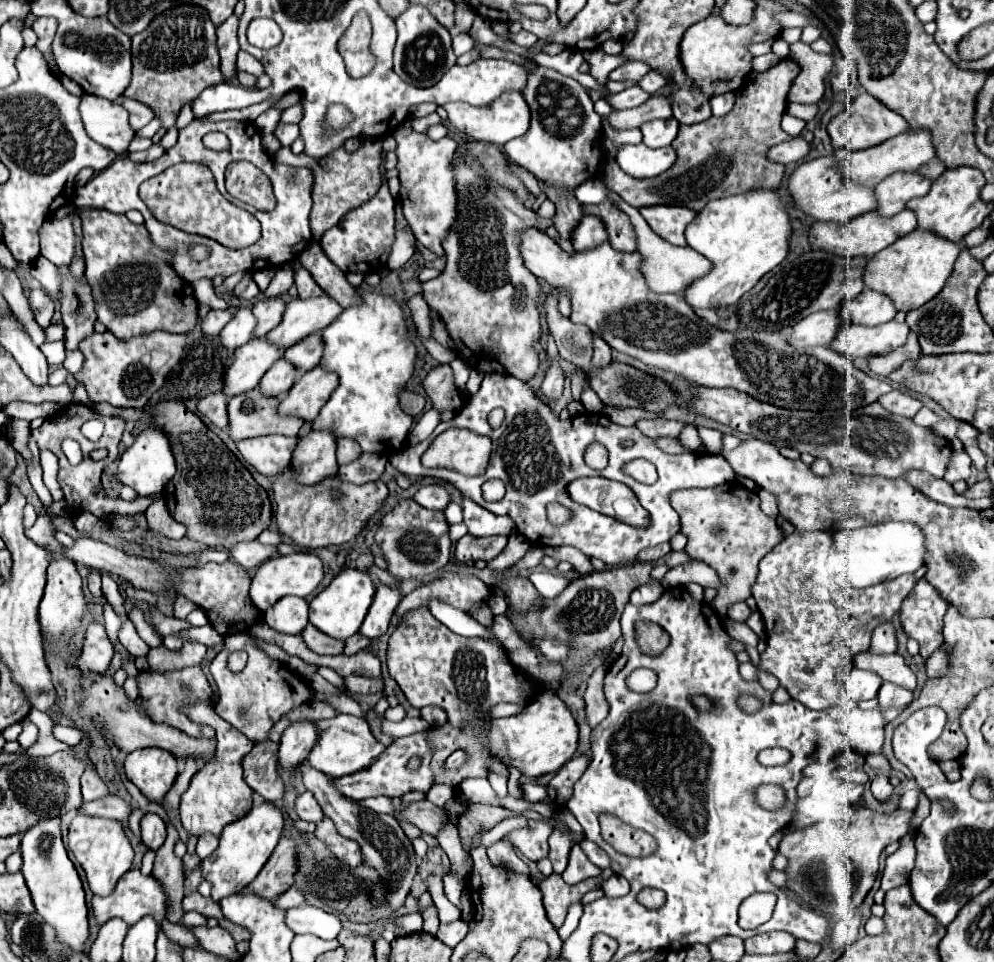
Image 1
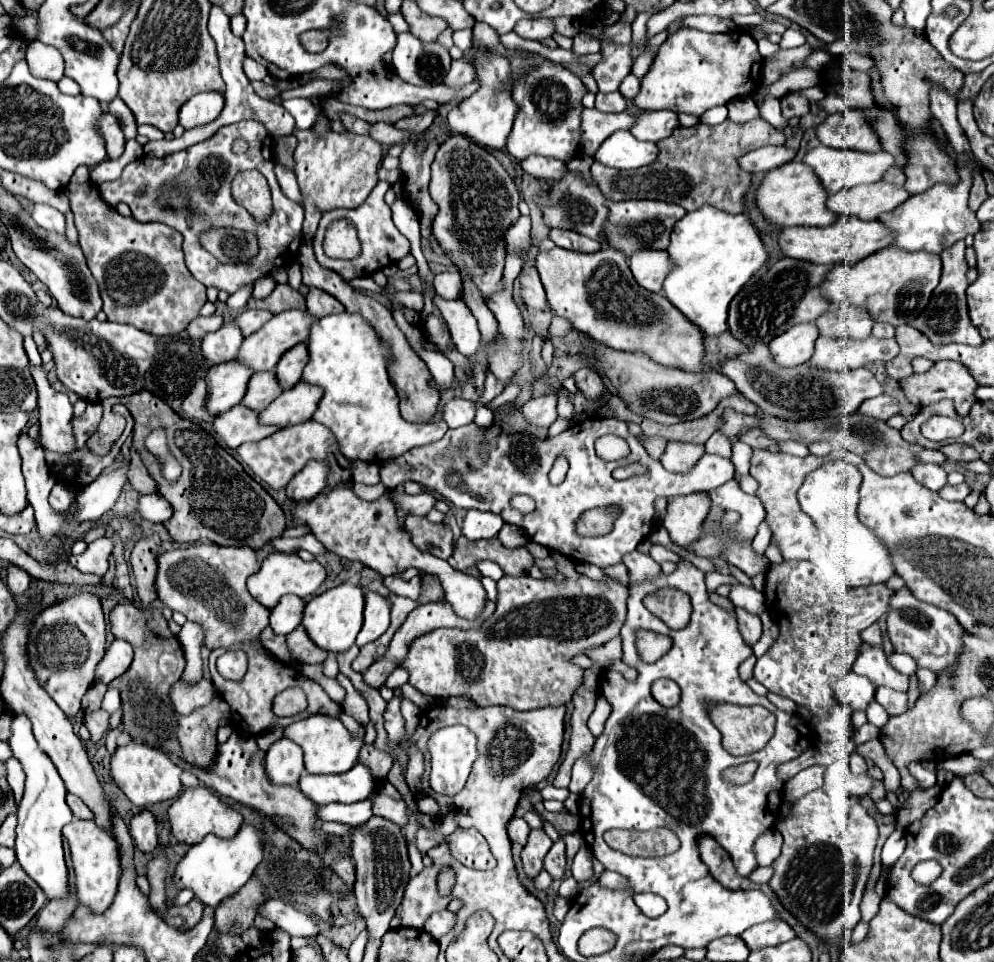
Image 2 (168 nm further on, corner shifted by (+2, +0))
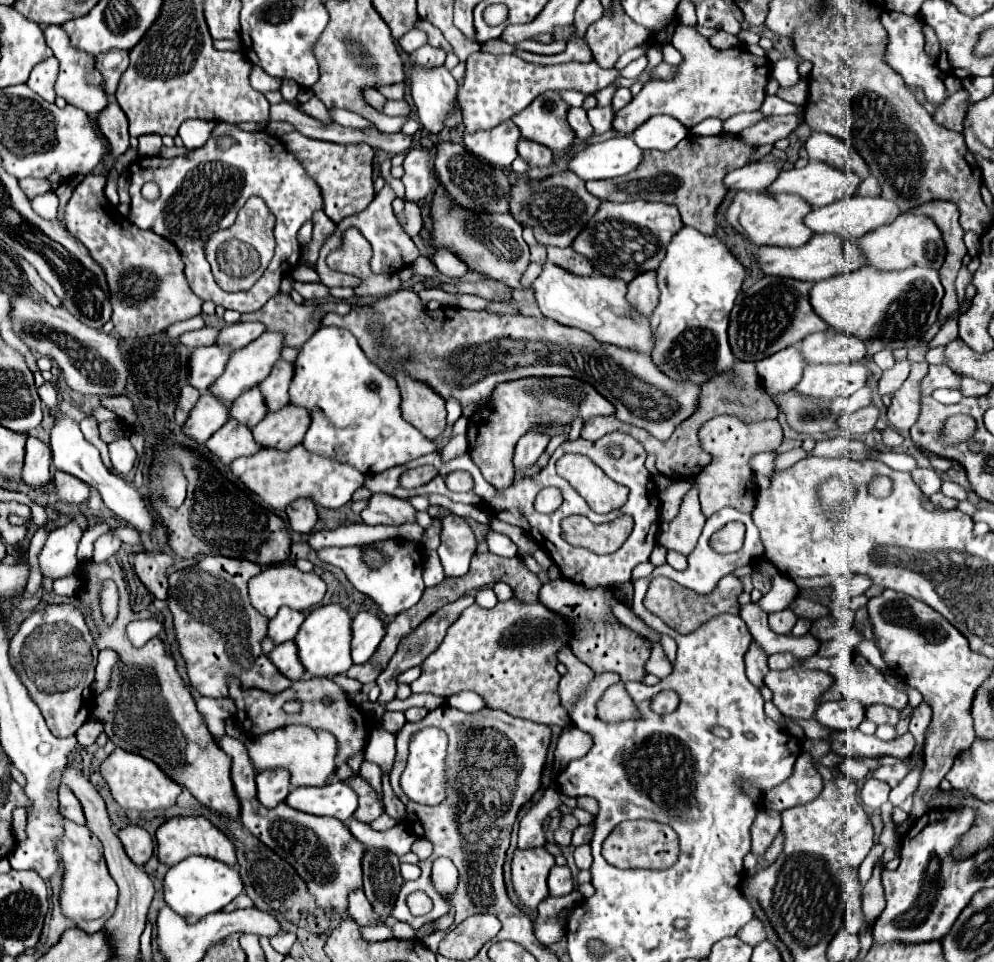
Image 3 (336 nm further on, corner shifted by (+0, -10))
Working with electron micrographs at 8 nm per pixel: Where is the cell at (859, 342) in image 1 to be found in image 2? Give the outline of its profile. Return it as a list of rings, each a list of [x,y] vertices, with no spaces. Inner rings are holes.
[[[874,335],[864,341],[820,337],[808,365],[824,371],[852,371],[870,361],[892,361],[898,351],[896,339],[876,339]]]

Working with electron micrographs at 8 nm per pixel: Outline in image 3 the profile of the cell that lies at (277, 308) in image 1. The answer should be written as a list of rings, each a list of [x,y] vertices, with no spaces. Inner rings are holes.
[[[234,323],[220,331],[218,341],[226,341],[226,345],[234,345],[234,349],[242,349],[246,343],[254,341],[266,331],[262,323]]]

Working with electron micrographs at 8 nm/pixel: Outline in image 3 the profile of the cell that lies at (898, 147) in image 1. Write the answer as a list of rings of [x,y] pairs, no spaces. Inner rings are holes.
[[[808,161],[802,169],[782,171],[774,185],[768,191],[778,193],[796,193],[804,197],[812,207],[830,205],[842,197],[856,195],[862,179],[854,173],[840,171],[822,161]]]

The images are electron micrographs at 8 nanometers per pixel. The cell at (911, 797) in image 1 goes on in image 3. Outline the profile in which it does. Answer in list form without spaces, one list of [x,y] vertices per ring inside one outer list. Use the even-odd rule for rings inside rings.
[[[898,761],[896,765],[890,765],[890,767],[878,767],[878,769],[874,769],[874,777],[882,779],[891,788],[896,787],[908,773],[910,773],[910,767],[904,761]]]

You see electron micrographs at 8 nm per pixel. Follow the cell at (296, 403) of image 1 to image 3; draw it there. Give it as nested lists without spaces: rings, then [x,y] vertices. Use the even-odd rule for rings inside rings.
[[[286,405],[280,411],[270,411],[254,429],[252,435],[264,447],[290,449],[302,443],[312,417],[308,409],[298,405]]]

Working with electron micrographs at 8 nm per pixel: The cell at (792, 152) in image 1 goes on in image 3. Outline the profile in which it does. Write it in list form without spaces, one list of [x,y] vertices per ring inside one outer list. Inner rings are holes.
[[[756,161],[746,167],[730,171],[724,177],[724,183],[734,191],[758,191],[770,187],[778,175],[780,167],[774,161]]]

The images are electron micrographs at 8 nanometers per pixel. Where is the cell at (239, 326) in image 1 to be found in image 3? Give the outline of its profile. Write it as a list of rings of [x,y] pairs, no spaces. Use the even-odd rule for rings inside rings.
[[[208,345],[198,347],[190,355],[190,385],[198,391],[206,391],[222,373],[234,349],[230,345]]]

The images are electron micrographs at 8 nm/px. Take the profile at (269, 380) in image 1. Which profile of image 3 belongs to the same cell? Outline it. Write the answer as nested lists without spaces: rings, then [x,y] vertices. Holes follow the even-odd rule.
[[[254,387],[254,389],[242,393],[242,395],[232,403],[232,411],[230,411],[230,413],[232,413],[232,417],[234,417],[236,421],[240,421],[242,425],[246,425],[246,427],[252,429],[254,425],[258,425],[258,423],[266,417],[268,405],[266,405],[266,401],[262,399],[260,389]]]

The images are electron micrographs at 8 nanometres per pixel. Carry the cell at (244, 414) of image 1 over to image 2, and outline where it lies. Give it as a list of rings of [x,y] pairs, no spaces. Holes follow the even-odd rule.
[[[236,405],[214,419],[214,431],[224,439],[230,449],[236,449],[246,441],[260,441],[276,433],[278,427],[260,425],[256,411],[250,411],[244,405]]]

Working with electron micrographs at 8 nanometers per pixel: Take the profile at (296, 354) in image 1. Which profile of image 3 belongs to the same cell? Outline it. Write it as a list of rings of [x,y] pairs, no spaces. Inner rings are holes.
[[[282,359],[278,361],[278,365],[274,365],[272,373],[260,383],[260,391],[270,411],[278,411],[290,403],[288,389],[290,389],[292,377],[294,377],[294,363]]]

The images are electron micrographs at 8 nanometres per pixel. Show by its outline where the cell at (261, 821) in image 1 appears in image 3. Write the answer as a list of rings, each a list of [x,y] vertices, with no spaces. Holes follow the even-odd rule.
[[[192,855],[172,865],[164,877],[164,899],[168,907],[188,917],[188,921],[196,921],[198,917],[220,911],[230,901],[234,901],[242,891],[244,891],[244,883],[236,865],[226,865],[218,859],[202,857],[202,855]]]

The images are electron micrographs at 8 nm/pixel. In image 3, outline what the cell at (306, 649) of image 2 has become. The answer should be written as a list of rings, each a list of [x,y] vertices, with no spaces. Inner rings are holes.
[[[286,641],[274,647],[274,651],[268,655],[270,661],[292,681],[298,681],[306,675],[306,669],[298,657],[298,649],[294,641]]]

